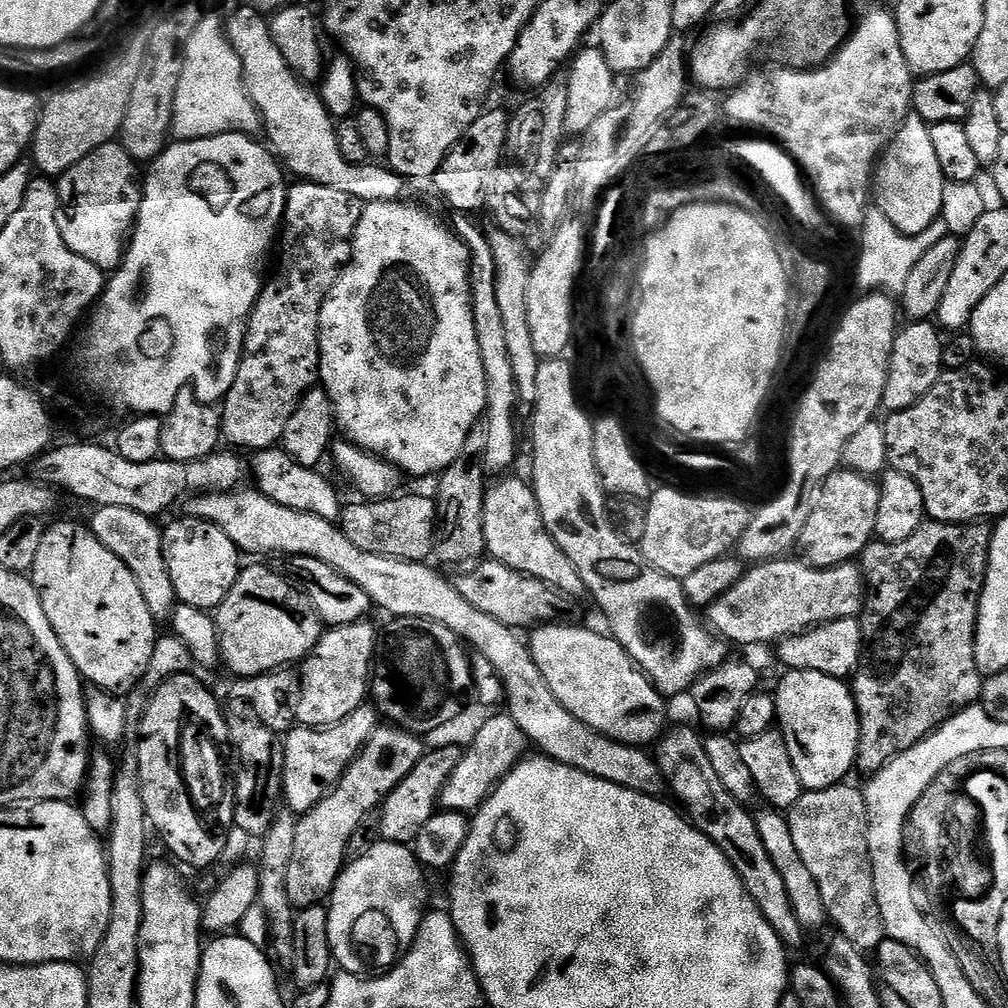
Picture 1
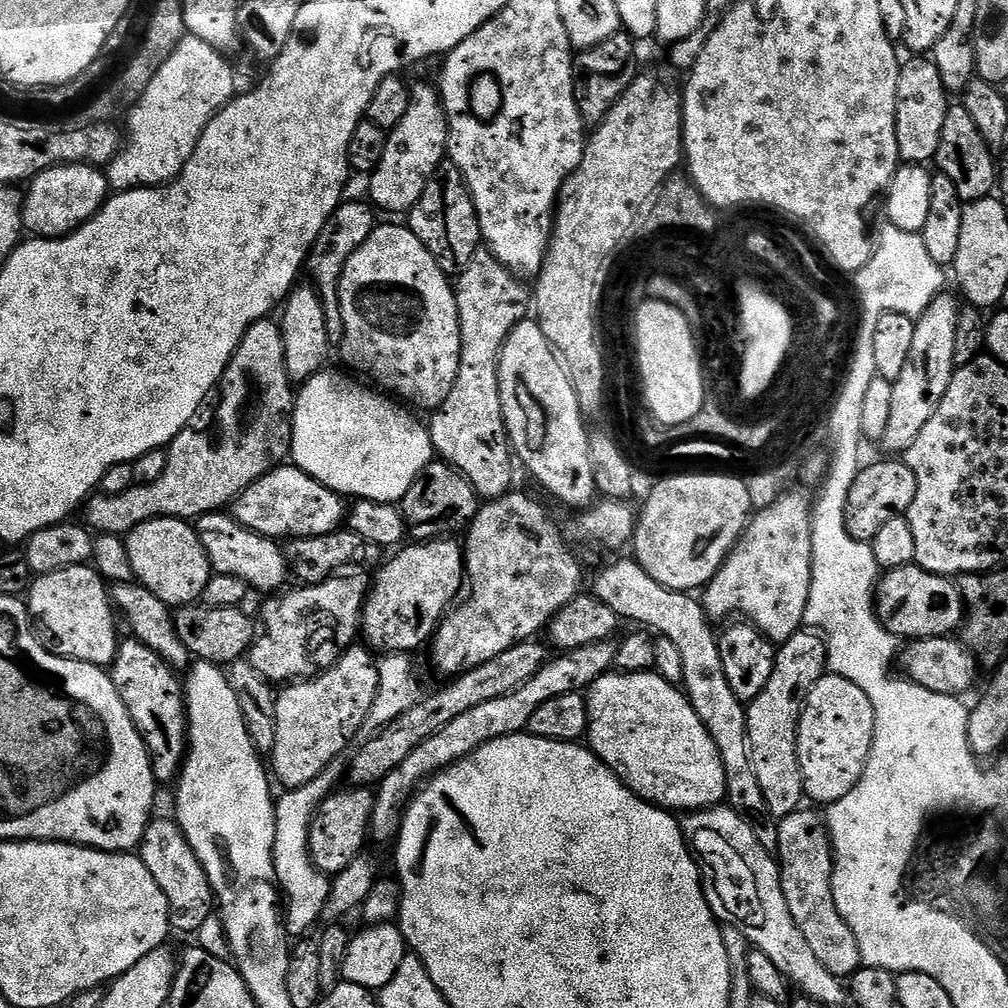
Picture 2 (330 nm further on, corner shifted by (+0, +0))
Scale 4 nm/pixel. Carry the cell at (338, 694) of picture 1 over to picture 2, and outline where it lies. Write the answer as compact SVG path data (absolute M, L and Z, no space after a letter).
M455 539L412 542L396 554L375 573L360 617L367 647L380 654L412 654L415 648L425 647L466 584L464 549Z

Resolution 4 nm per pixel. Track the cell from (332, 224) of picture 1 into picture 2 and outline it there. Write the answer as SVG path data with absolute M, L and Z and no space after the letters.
M350 200L341 203L340 207L334 210L334 214L318 234L306 261L306 272L312 275L311 283L320 295L322 310L326 310L326 330L333 346L340 345L344 340L344 323L340 309L340 279L344 267L346 262L350 262L354 250L358 250L358 246L362 246L362 242L366 242L366 238L370 238L370 234L378 226L377 213L371 203L363 204L360 200Z

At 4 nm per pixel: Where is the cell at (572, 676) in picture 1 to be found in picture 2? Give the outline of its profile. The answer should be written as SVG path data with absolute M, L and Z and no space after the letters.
M613 670L598 678L587 689L588 730L587 743L607 768L620 777L635 796L640 796L658 808L676 814L699 812L701 808L717 807L726 797L726 770L714 738L694 714L687 695L677 685L666 682L655 670L621 672Z

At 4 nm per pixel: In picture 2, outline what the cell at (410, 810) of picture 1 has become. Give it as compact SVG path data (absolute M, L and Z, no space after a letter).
M356 786L351 790L353 792L337 790L327 796L316 812L316 817L312 819L308 852L319 872L335 874L346 870L346 866L350 866L350 862L354 862L354 858L358 858L365 851L364 843L369 843L376 797L373 789L368 786Z

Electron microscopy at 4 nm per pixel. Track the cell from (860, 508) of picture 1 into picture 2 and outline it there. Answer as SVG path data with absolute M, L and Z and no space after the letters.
M899 459L880 460L877 464L865 463L860 469L858 478L854 478L854 486L850 486L850 498L846 498L846 530L850 532L850 538L871 542L874 534L886 526L886 522L894 522L894 518L904 516L910 510L910 502L914 502L914 494L918 490L918 482L910 470Z

